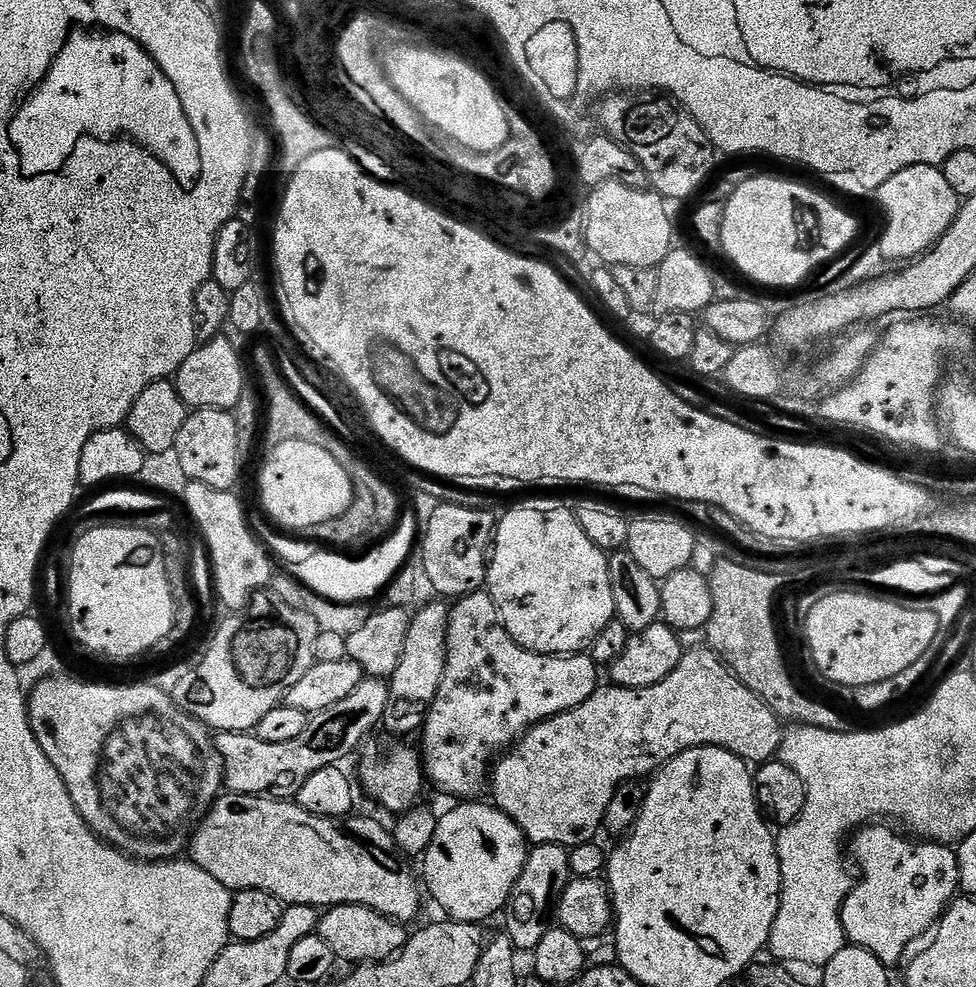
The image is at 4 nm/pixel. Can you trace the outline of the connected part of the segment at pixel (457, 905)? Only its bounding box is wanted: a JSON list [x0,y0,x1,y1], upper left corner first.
[422,802,530,924]

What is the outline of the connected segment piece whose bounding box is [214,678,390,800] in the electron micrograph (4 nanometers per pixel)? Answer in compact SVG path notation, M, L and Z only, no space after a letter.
M365 678L350 698L342 698L330 710L315 713L306 730L294 742L262 742L246 732L216 732L214 739L222 765L222 780L227 791L242 796L267 796L274 800L292 800L302 790L310 774L343 765L347 756L360 748L360 743L375 728L381 727L384 711L390 702L388 680Z

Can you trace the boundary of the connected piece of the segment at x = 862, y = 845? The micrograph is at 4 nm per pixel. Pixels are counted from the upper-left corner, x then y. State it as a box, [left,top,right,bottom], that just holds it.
[840,822,960,966]

